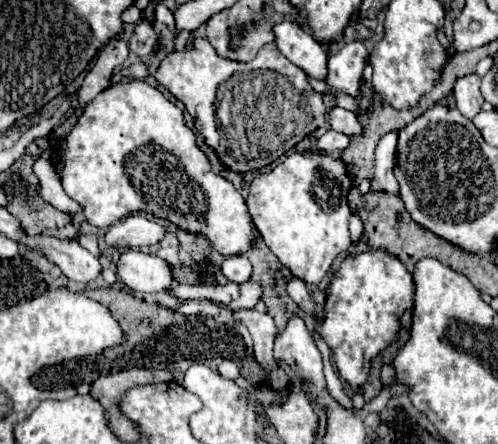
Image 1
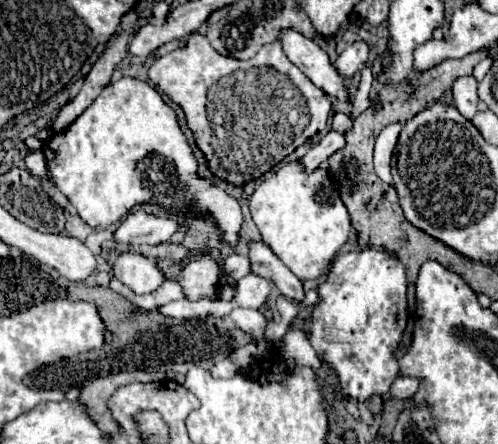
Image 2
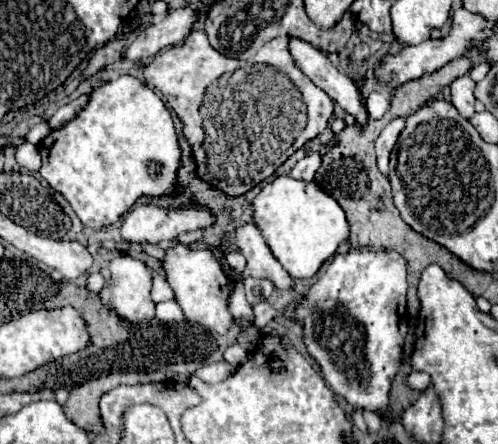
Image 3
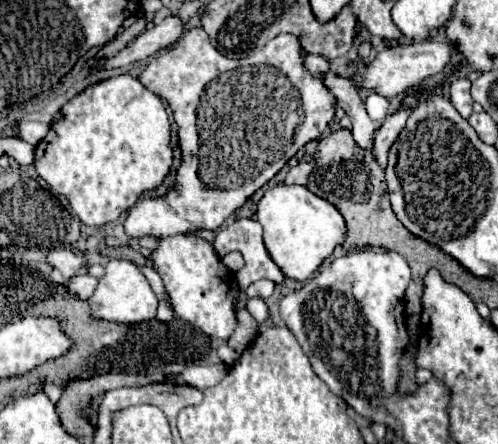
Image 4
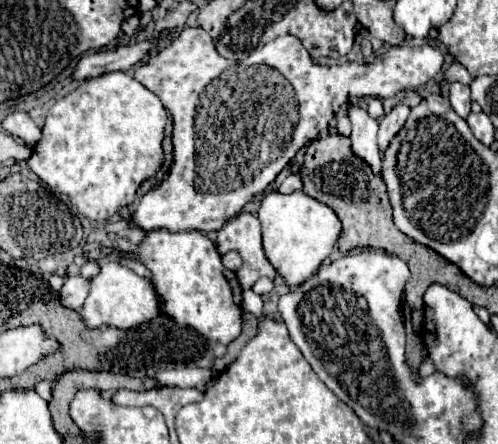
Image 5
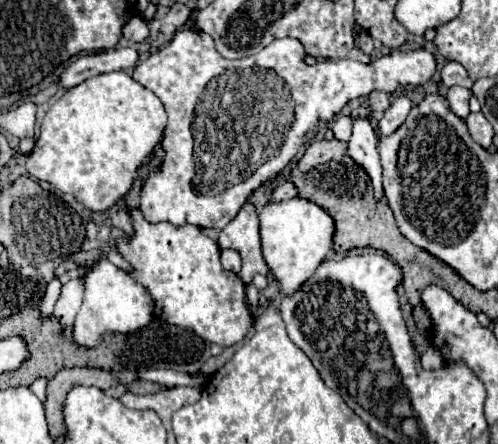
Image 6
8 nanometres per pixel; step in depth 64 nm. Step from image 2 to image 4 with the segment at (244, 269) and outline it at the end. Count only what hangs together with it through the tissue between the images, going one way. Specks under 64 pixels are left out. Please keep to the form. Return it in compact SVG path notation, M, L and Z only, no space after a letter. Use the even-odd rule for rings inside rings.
M230 252L222 258L222 262L232 270L232 272L238 272L242 266L244 266L244 258L240 252Z

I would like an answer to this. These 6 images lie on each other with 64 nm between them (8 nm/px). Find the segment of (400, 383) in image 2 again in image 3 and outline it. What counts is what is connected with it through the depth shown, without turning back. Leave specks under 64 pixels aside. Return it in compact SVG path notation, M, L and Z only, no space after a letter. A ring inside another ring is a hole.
M412 372L412 374L408 376L408 386L414 388L414 390L418 390L418 392L426 390L428 384L430 384L430 376L428 376L426 372Z

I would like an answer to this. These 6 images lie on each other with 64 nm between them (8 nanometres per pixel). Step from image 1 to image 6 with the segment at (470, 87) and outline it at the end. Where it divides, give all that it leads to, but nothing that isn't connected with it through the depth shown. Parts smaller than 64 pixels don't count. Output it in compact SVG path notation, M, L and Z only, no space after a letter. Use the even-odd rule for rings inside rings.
M452 86L450 92L448 92L448 104L450 104L450 110L460 116L460 118L466 118L470 114L470 108L468 108L468 98L470 98L470 90L468 88L462 88L462 86Z

